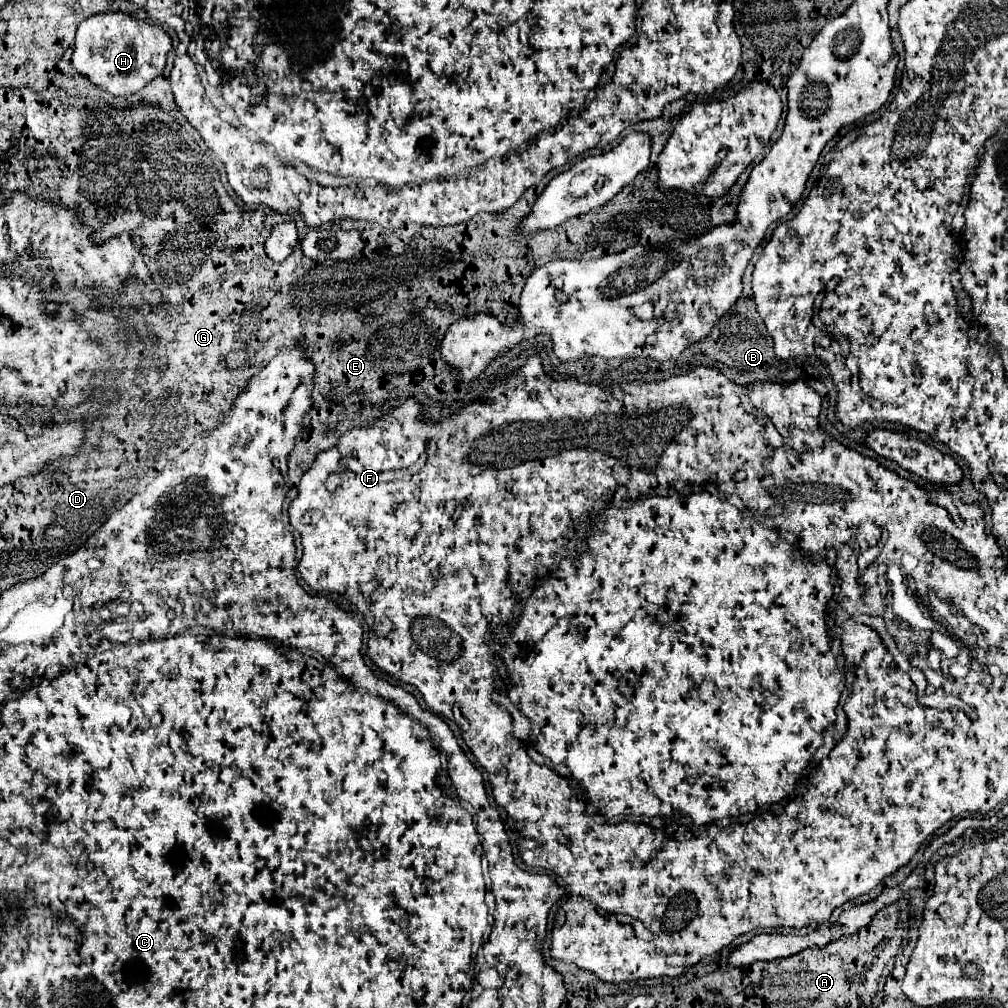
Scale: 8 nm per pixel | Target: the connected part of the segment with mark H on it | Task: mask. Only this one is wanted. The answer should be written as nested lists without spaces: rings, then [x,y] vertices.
[[[102,12],[90,16],[78,26],[72,64],[82,76],[88,76],[100,88],[116,96],[130,96],[162,76],[166,54],[172,48],[170,44],[172,40],[168,32],[160,26],[136,20],[124,12]]]

